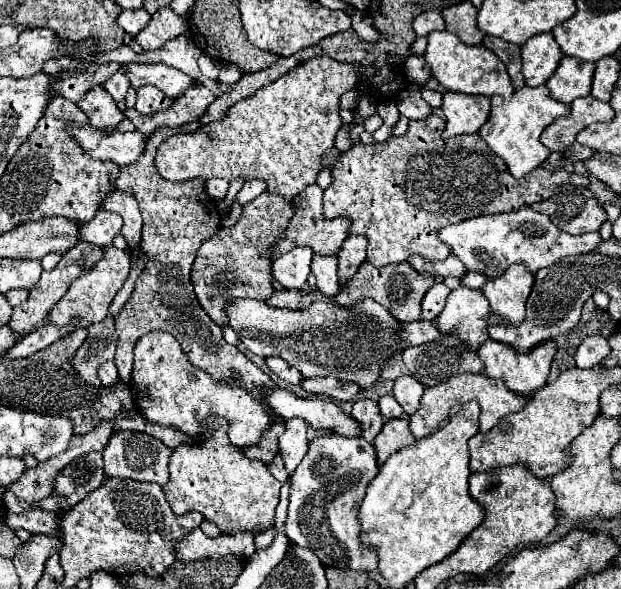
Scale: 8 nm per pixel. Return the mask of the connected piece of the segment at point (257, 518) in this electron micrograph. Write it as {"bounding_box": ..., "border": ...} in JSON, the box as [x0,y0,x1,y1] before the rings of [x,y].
{"bounding_box":[162,418,282,534],"border":[[[210,418],[208,432],[196,446],[178,446],[170,456],[170,482],[162,488],[174,514],[198,510],[206,520],[218,524],[222,534],[252,532],[252,528],[272,528],[274,510],[280,502],[282,484],[260,460],[250,460],[230,444],[228,422]]]}

